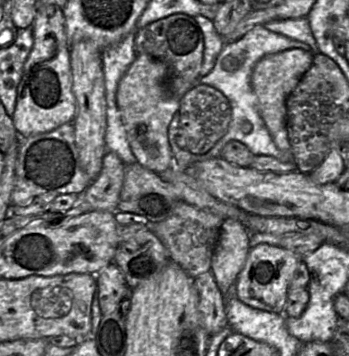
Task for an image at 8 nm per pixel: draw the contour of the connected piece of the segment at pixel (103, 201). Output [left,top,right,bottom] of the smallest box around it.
[80,151,124,211]

